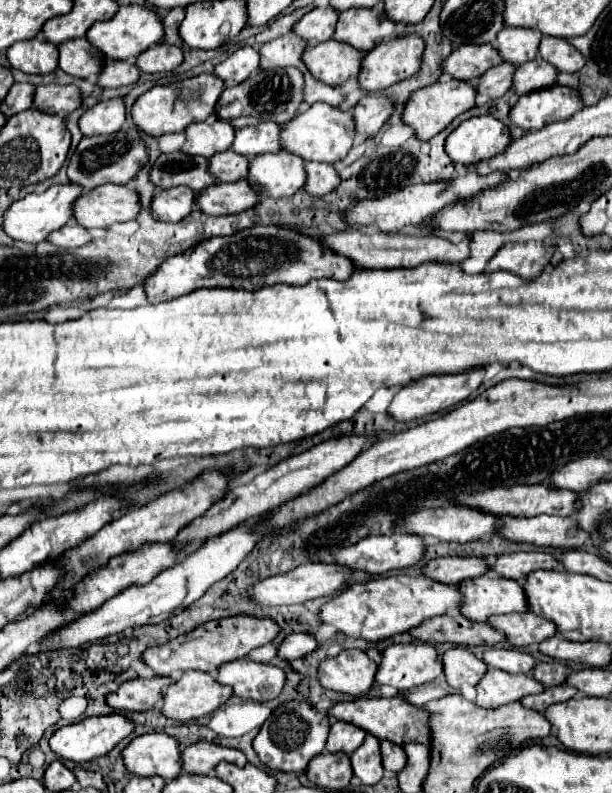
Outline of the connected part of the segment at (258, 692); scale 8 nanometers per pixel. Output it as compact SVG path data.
M248 658L226 662L220 666L216 680L234 688L234 694L244 700L266 702L274 700L284 688L284 670L272 664L260 664Z

